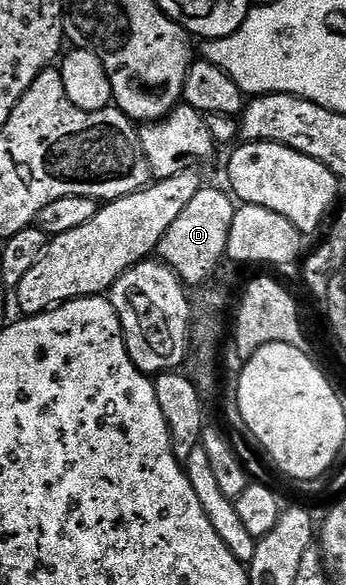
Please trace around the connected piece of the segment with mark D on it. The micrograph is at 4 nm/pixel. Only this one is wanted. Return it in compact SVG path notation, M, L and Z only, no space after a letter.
M210 184L203 185L202 190L192 196L188 208L184 208L184 212L180 212L176 220L172 220L172 228L164 232L158 245L157 257L172 267L187 287L201 287L227 257L226 245L232 232L236 202L225 189L223 190L217 190Z

